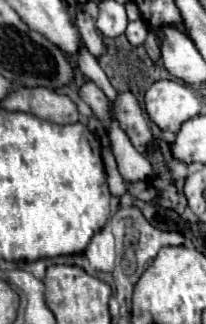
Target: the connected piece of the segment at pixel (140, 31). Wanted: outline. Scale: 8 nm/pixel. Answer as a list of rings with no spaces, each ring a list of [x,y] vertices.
[[[134,20],[134,22],[128,24],[128,28],[126,28],[126,38],[128,38],[130,44],[142,46],[144,40],[146,40],[146,36],[148,36],[148,28],[144,26],[142,20]]]

